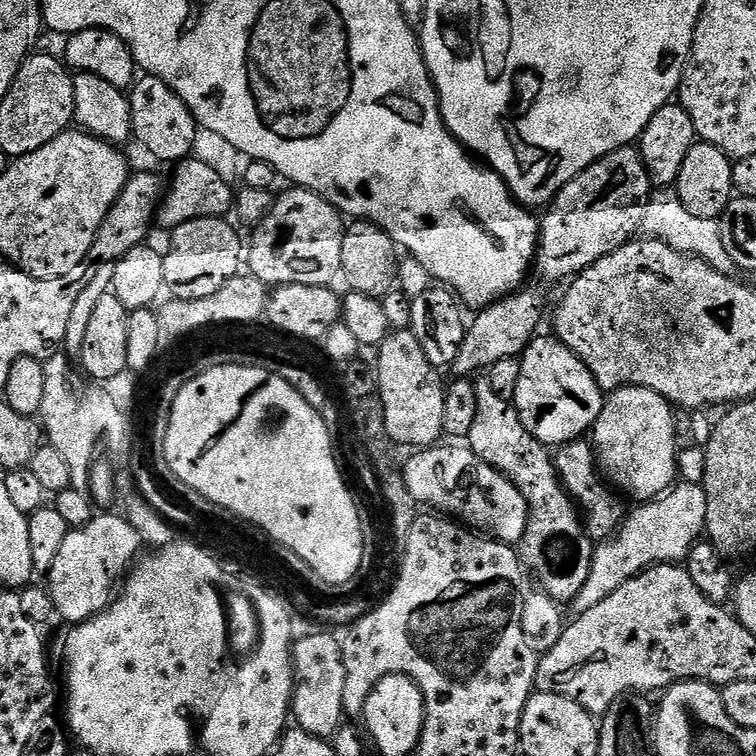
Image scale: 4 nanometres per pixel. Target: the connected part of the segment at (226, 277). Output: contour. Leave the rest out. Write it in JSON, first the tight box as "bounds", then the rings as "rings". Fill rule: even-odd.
{"bounds":[164,216,241,300],"rings":[[[211,216],[186,222],[182,226],[171,229],[172,241],[168,244],[168,252],[164,257],[164,283],[173,288],[175,295],[182,300],[206,298],[218,290],[226,282],[241,275],[240,268],[240,236],[228,225],[227,219]]]}

